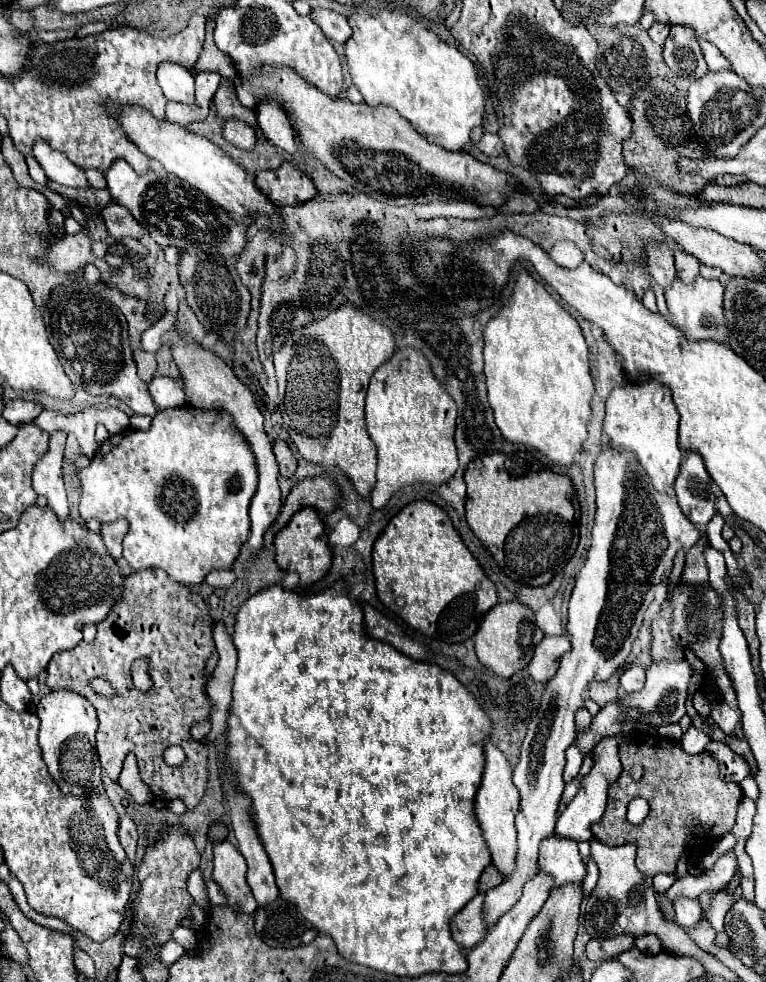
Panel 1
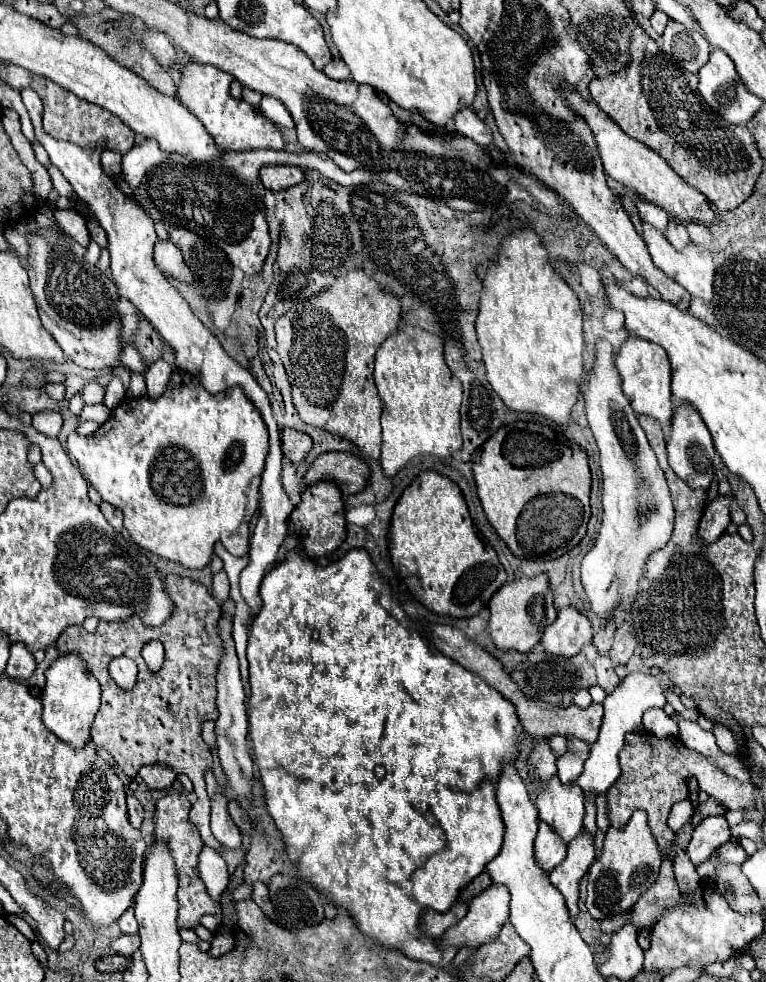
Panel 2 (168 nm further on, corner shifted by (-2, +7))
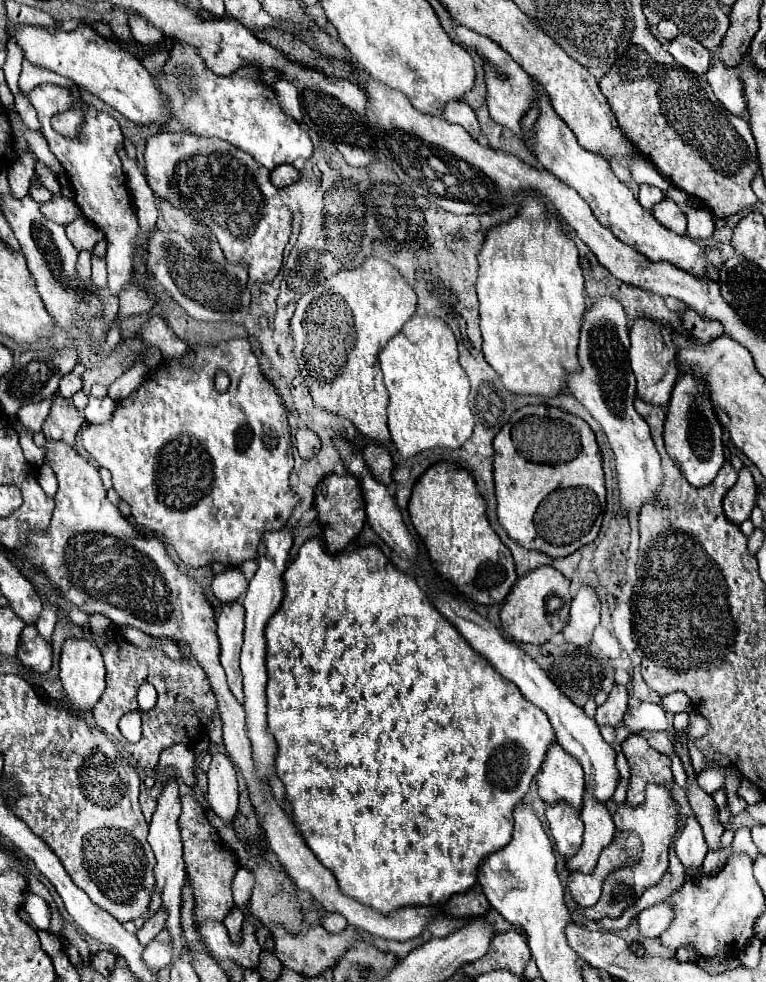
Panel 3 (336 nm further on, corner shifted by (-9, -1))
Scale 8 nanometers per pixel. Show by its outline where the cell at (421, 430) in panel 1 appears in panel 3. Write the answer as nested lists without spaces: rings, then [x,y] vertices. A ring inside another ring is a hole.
[[[414,316],[380,350],[380,366],[388,388],[388,428],[402,458],[426,448],[460,448],[474,428],[468,394],[470,382],[458,362],[454,332],[440,318]]]

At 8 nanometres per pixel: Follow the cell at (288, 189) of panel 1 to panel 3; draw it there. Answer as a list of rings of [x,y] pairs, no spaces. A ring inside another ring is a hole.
[[[282,164],[272,170],[272,184],[276,188],[284,188],[296,180],[298,180],[298,170],[292,164]]]

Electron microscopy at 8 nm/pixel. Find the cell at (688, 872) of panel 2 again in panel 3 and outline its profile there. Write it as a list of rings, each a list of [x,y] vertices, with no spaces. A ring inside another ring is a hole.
[[[690,816],[684,824],[684,830],[678,834],[678,838],[674,840],[674,850],[676,856],[680,858],[680,862],[688,868],[688,866],[702,866],[704,856],[708,854],[708,844],[704,840],[702,834],[702,826],[698,824],[696,816]]]

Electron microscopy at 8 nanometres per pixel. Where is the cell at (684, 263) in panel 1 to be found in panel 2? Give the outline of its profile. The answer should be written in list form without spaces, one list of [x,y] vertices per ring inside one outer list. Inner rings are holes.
[[[669,220],[669,226],[667,226],[667,240],[677,250],[683,250],[687,244],[691,244],[687,228],[681,222],[673,222],[673,220]]]

